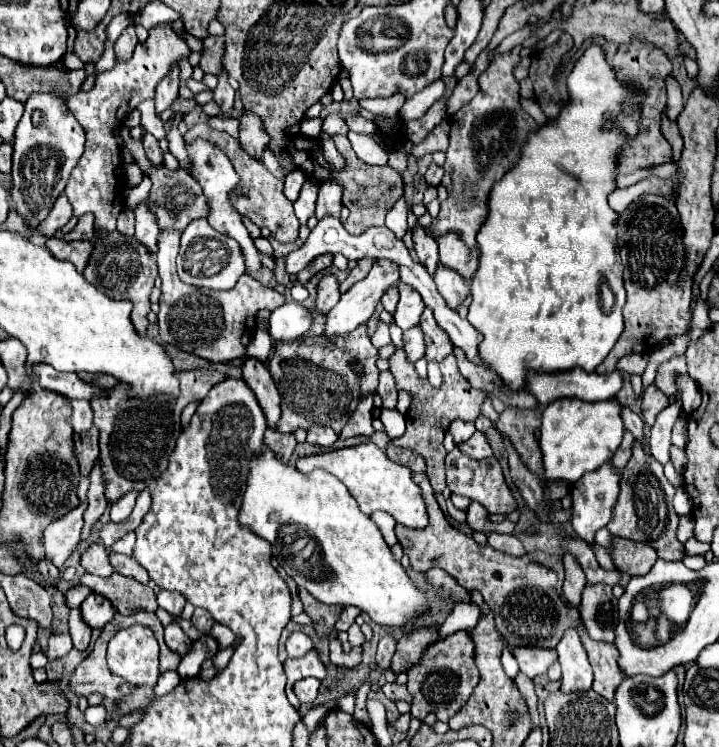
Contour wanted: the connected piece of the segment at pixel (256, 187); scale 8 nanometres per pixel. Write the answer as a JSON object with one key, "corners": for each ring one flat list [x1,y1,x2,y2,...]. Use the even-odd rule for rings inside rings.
{"corners":[[197,124,193,126,191,130,187,130,187,134,183,136,185,138,185,144,189,144,191,140,195,142,197,138,203,138,203,140,209,140,211,144,219,146,227,158,231,160,237,176,239,176,239,186,237,190,231,192,231,204,235,206,235,210,241,214,241,216,247,216,251,222,255,222,259,228,261,226,267,226,271,230,271,234,279,240,279,242,293,242,297,238,297,230,299,230,299,220,293,212,293,204,283,196,283,182,279,178,275,178,261,160,255,160,251,158,239,144,237,138,229,136,227,132,219,132,219,130,213,130,209,128,209,124]]}

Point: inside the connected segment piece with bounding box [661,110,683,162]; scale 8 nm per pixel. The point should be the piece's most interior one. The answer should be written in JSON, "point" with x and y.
{"point":[670,131]}

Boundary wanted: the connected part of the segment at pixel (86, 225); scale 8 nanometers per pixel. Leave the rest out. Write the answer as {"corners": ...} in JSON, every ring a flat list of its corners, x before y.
{"corners":[[87,213,77,222,77,226,65,236,67,242,76,241,83,239,84,234,86,234,86,239,91,240,94,236,94,220,95,217,91,213]]}

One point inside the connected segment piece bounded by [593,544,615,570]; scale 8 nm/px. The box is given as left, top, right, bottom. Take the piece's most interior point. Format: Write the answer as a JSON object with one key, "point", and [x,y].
{"point":[603,558]}

